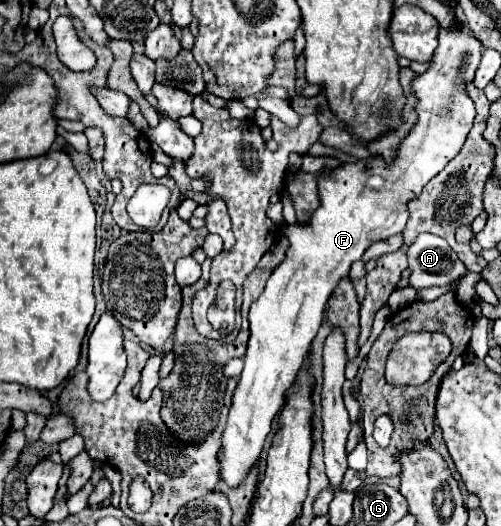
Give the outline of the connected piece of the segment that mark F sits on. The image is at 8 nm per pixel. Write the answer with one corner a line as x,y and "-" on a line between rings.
457,20
455,26
451,28
441,28
439,46
429,62
429,68
411,80
411,92
417,98
417,104
415,104
417,122
397,146
393,162
387,162
383,154
377,154
375,158
343,162
335,168
323,168
321,174
317,176
319,208
313,212
311,220
295,222
283,228
283,234
289,240
289,248
285,252
285,260
275,268
275,272
267,280
267,286
261,298
251,304
251,310
249,310
251,336
249,336
247,354
245,354
245,368
233,392
233,404
231,404
227,428
223,434
223,446
221,446
223,458
221,458
219,476
229,486
237,486
247,476
249,468
257,462
263,450
265,438
271,430
271,422
277,416
277,412
283,408
285,392
293,384
301,364
305,362
305,356
309,354
311,340
317,336
317,330
323,322
327,300
331,298
339,280
349,276
351,264
355,260
361,260
363,252
373,242
379,242
403,232
409,218
409,212
407,212
409,200
413,200
421,192
421,188
437,172
441,172
449,160
453,160
461,152
465,138
469,130
473,128
473,120
475,120
475,102
465,92
465,86
473,84
481,54
483,54
483,44
471,34
471,30
467,30
467,26
461,20

